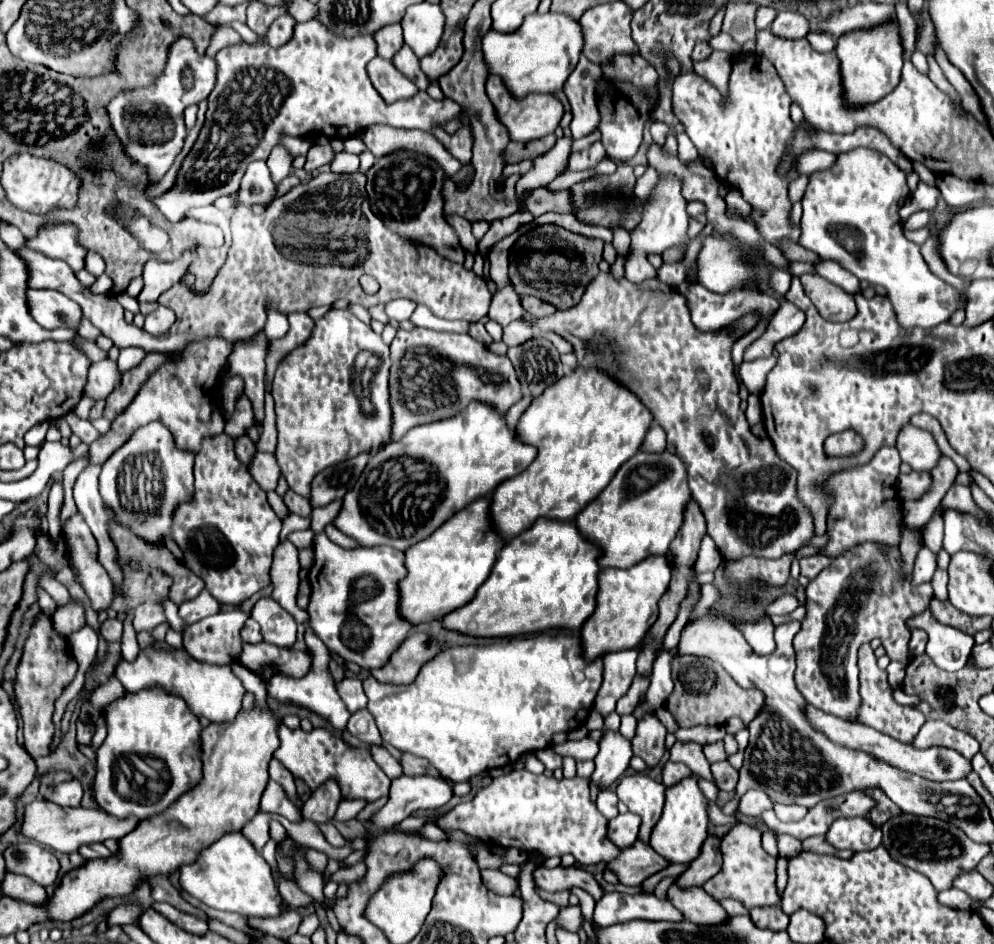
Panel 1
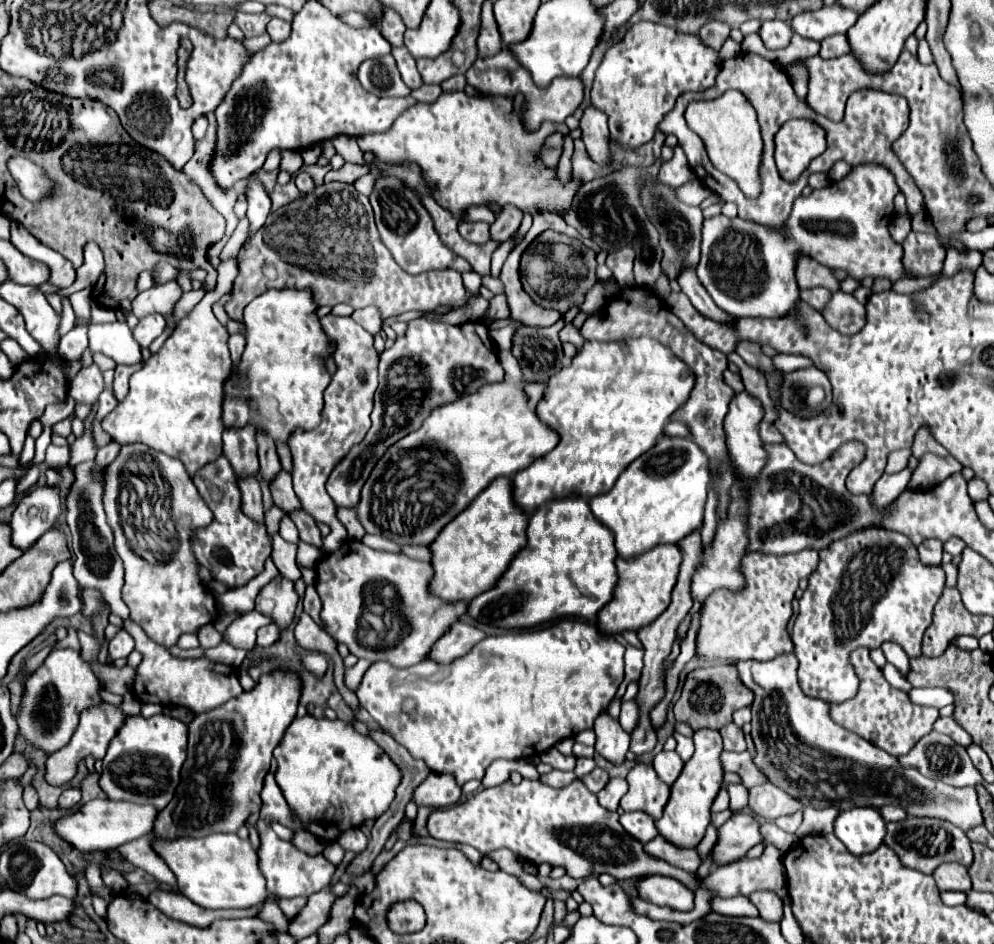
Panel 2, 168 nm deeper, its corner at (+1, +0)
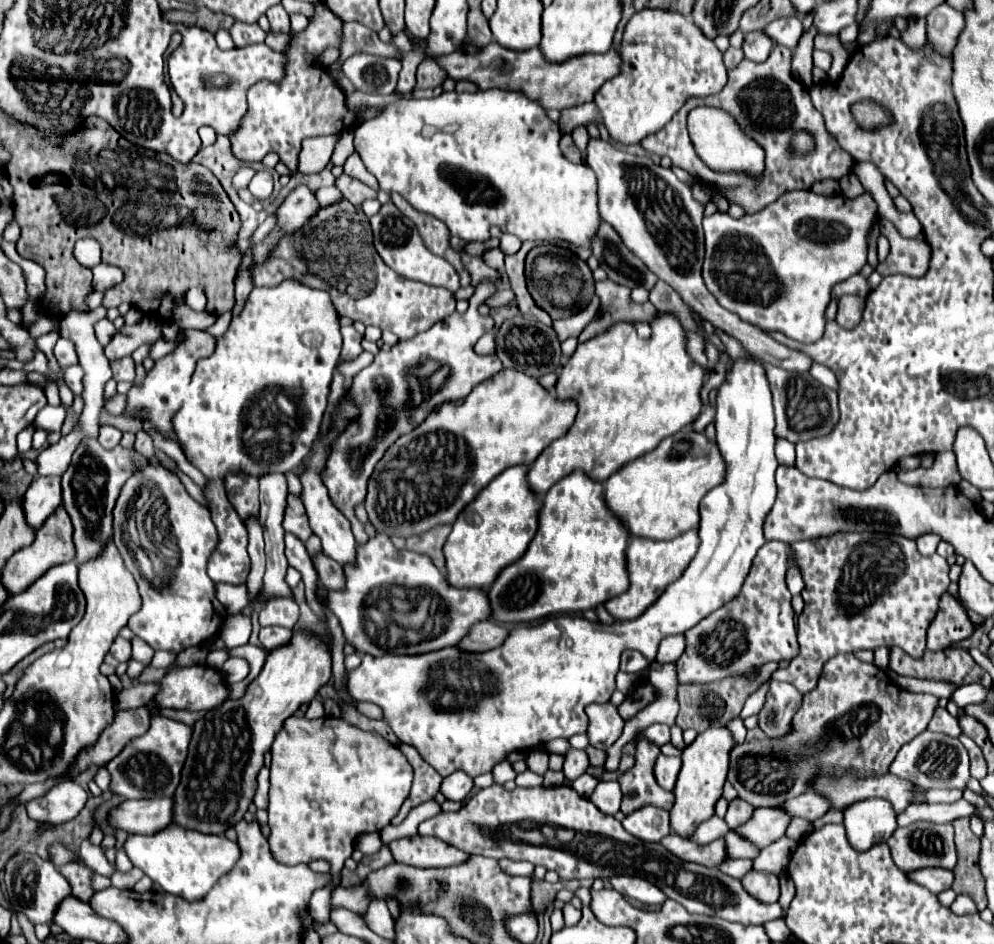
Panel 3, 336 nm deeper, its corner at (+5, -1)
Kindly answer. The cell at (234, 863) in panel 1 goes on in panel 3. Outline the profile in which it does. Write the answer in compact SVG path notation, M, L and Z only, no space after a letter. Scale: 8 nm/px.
M171 823L165 829L161 829L155 835L129 835L129 839L125 843L125 853L129 855L133 865L143 869L143 873L149 879L153 879L155 883L159 883L165 893L183 897L185 901L201 901L201 899L205 899L205 895L217 885L217 881L223 875L227 875L237 865L237 861L241 857L239 845L235 841L229 841L225 835L203 835L203 833L195 833L191 829L183 829L183 827L175 825L175 823Z

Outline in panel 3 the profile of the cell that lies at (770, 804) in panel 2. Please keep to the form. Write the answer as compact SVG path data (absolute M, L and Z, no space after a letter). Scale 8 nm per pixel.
M803 793L803 795L797 795L797 797L791 797L787 801L783 801L779 805L789 817L803 817L803 819L809 819L809 821L815 821L819 819L831 805L827 805L827 801L823 801L823 797L819 797L817 793Z

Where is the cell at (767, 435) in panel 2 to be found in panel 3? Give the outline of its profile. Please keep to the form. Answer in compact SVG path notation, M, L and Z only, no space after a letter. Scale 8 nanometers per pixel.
M776 438L775 455L779 459L779 463L795 463L795 449L793 443L789 443L787 439Z

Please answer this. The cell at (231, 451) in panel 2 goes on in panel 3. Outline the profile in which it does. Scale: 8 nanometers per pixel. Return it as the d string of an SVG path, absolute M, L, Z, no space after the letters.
M229 473L225 479L225 489L241 519L259 515L259 483L255 477L245 473Z

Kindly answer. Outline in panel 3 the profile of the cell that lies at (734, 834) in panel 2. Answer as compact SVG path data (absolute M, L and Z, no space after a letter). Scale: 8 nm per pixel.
M757 807L753 811L753 817L747 823L739 825L735 833L753 843L757 849L763 849L763 845L769 845L771 841L783 837L787 821L791 819L787 817L787 813L781 813L781 809Z

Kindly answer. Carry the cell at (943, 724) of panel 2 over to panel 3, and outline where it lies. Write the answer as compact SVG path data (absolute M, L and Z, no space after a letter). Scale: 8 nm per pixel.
M937 707L935 717L931 719L927 729L933 731L933 733L945 733L949 737L959 737L961 735L961 727L959 727L957 719L953 715L949 715L949 711L943 709L943 707Z

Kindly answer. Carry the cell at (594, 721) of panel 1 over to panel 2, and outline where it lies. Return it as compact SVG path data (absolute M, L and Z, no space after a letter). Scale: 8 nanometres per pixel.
M615 634L613 638L625 646L625 676L615 695L615 698L621 698L628 684L641 676L641 668L643 668L643 650L631 646L629 642L625 642L621 634Z

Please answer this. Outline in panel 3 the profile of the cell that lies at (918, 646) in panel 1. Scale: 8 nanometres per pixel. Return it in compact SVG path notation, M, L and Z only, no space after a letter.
M945 591L939 601L939 610L927 629L927 649L943 651L975 633L975 623L969 619L963 605Z

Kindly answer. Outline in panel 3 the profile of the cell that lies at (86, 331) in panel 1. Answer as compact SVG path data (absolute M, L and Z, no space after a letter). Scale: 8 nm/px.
M59 337L59 341L53 347L55 359L59 363L59 367L71 367L77 363L77 351L75 351L75 343Z

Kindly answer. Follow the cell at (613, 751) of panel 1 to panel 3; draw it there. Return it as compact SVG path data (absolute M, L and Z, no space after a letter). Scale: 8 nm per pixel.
M593 703L585 711L589 717L587 735L591 741L591 747L605 751L619 739L625 721L617 713L617 707L613 707L611 703L601 703L601 705Z

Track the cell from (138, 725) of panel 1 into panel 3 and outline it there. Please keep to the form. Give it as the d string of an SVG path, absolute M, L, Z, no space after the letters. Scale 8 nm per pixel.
M157 715L151 719L147 733L131 739L119 757L113 757L105 767L111 773L111 793L125 799L155 799L155 797L173 797L183 761L187 757L187 745L191 737L191 727L185 723Z

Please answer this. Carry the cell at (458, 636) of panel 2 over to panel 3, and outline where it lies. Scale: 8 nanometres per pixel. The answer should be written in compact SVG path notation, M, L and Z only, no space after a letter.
M479 621L469 629L463 641L457 643L457 647L467 653L481 653L487 649L495 649L495 645L501 645L507 633L509 631L505 627L499 627L491 621Z

